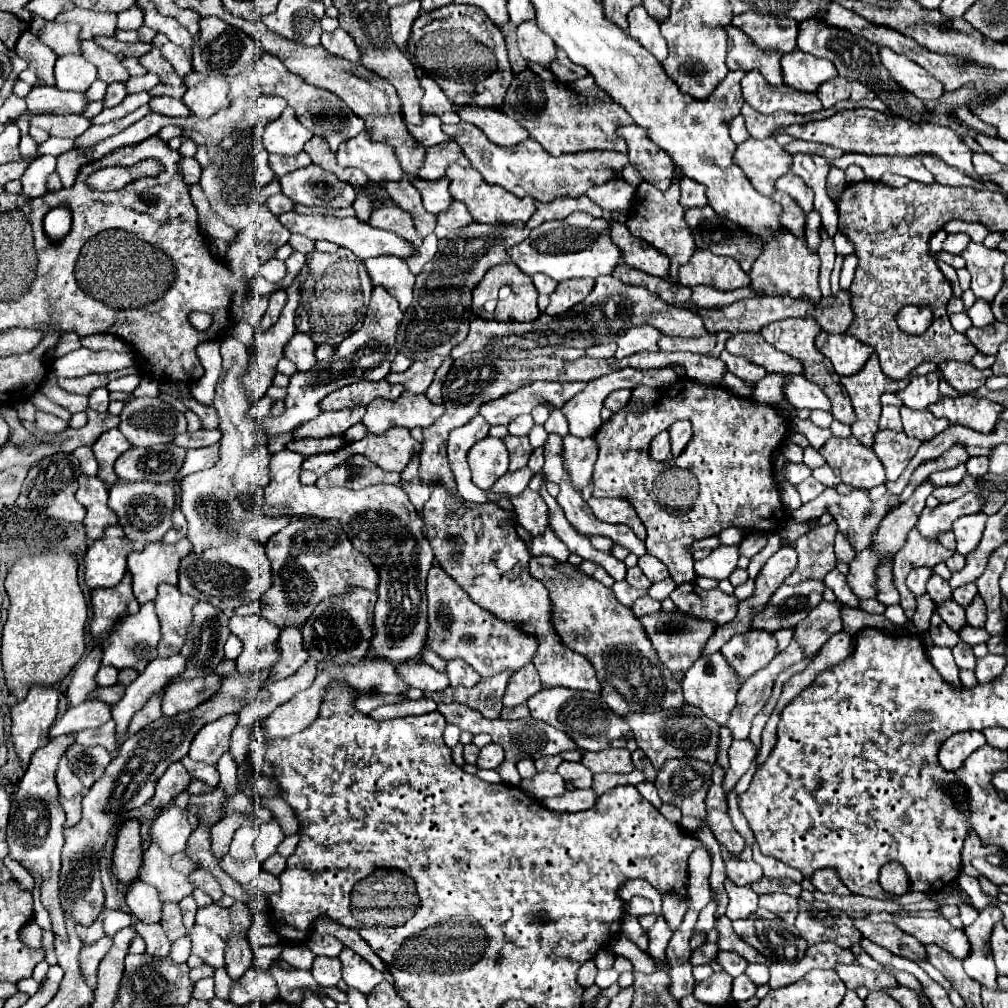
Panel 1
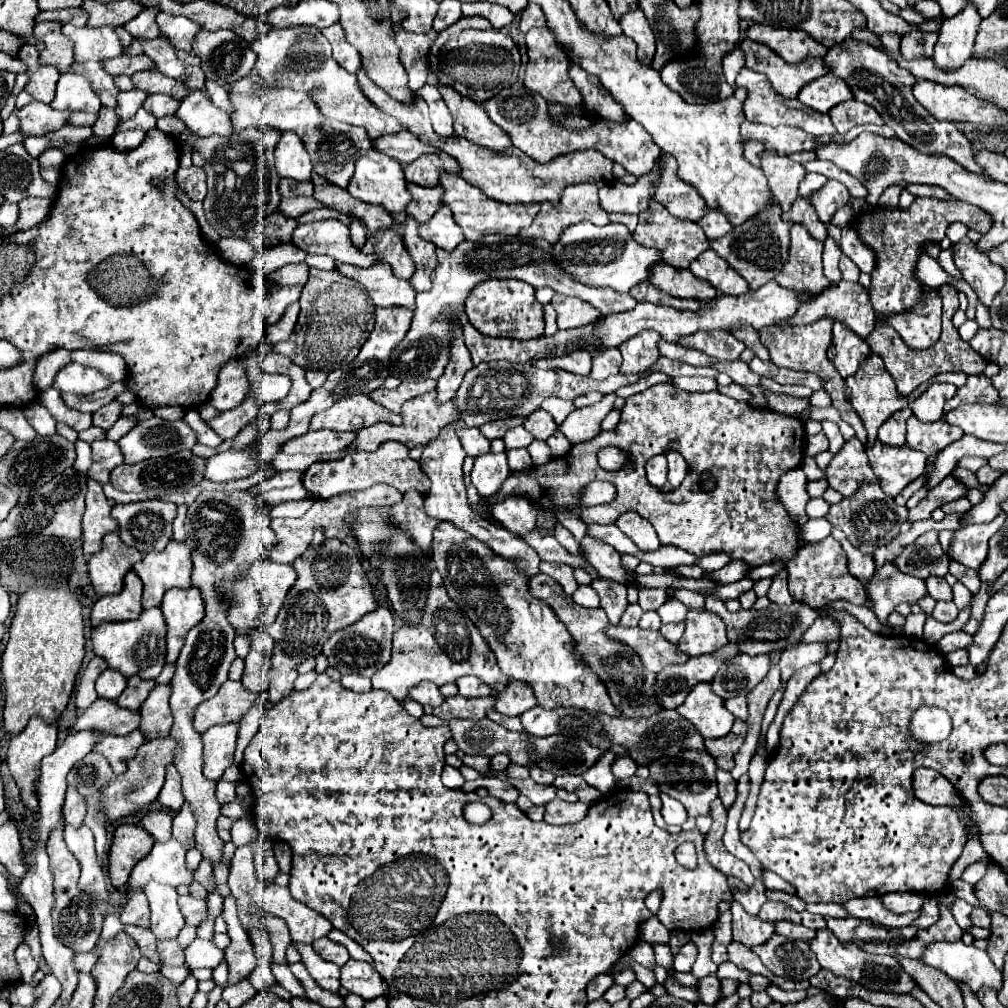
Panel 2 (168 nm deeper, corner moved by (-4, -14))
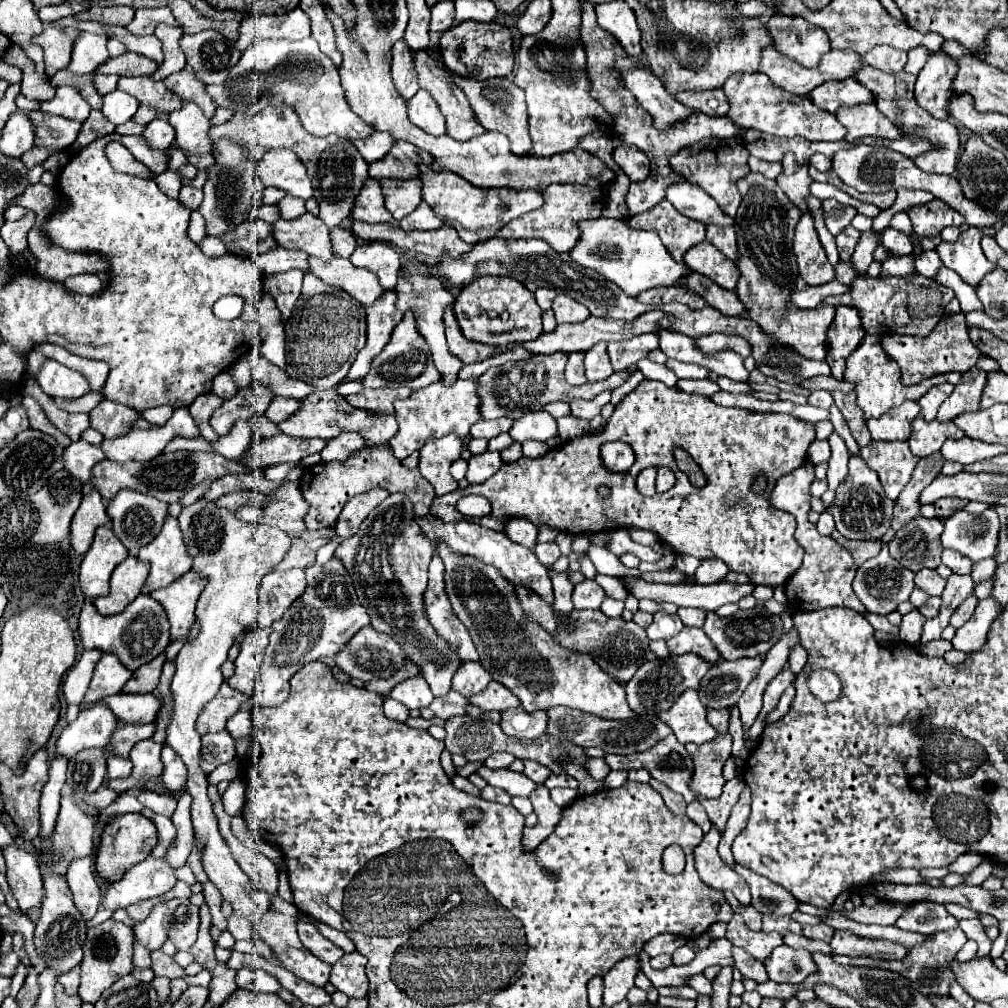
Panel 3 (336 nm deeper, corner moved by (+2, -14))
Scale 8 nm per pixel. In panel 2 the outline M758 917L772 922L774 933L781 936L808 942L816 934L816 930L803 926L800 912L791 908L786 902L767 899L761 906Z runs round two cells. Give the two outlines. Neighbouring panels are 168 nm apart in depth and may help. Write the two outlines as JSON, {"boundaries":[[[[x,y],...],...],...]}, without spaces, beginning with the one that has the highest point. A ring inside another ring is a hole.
{"boundaries":[[[[768,899],[761,906],[758,917],[772,923],[781,920],[802,923],[800,912],[791,908],[786,902],[776,902]]],[[[788,920],[776,921],[773,923],[773,926],[774,933],[804,942],[808,942],[816,934],[816,930],[803,926],[802,923],[790,922]]]]}

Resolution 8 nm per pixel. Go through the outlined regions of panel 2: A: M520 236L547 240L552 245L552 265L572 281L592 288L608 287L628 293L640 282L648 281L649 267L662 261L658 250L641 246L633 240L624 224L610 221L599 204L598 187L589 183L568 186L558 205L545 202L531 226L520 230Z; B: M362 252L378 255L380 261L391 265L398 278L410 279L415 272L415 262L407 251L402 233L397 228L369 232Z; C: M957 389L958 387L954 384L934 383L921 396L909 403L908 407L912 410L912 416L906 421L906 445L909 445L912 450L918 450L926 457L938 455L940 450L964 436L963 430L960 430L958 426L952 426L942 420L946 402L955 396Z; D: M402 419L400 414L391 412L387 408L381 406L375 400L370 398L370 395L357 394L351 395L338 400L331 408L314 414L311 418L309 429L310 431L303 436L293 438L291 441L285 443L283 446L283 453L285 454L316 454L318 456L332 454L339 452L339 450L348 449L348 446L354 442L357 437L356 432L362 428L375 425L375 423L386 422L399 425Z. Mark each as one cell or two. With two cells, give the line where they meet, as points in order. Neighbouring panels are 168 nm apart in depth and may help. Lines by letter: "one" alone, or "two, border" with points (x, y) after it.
A: two, border (610, 221), (601, 226), (588, 220), (579, 221), (565, 227), (551, 244)
B: one
C: two, border (912, 415), (926, 422), (941, 419)
D: two, border (310, 431), (327, 428), (355, 432)

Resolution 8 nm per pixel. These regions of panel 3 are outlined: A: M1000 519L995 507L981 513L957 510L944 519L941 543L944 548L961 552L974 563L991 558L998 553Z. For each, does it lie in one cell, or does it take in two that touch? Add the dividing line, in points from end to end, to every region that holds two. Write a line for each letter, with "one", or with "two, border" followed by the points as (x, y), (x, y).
A: one

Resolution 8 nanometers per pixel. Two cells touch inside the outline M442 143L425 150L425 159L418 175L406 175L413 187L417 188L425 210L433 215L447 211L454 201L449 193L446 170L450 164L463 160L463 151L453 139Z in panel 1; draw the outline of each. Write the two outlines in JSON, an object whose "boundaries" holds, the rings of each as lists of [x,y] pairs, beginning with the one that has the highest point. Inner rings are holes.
{"boundaries":[[[[454,140],[442,142],[425,150],[423,165],[418,170],[423,180],[440,180],[446,176],[447,167],[463,160],[463,151]]],[[[407,174],[408,180],[417,188],[422,198],[422,204],[430,214],[436,215],[438,212],[447,211],[453,196],[449,193],[448,178],[443,176],[440,180],[423,180],[418,175]]]]}

